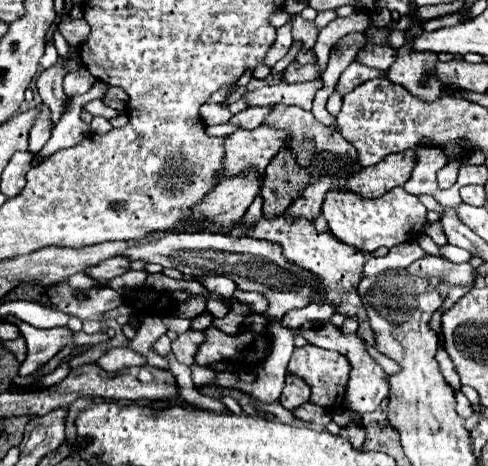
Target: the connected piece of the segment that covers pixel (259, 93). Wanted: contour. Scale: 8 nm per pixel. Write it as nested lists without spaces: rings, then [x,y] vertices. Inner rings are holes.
[[[323,80],[317,84],[303,82],[303,84],[275,84],[275,86],[263,86],[259,90],[247,92],[243,98],[251,106],[269,106],[269,104],[291,104],[299,106],[303,110],[311,110],[315,92],[323,88]]]

